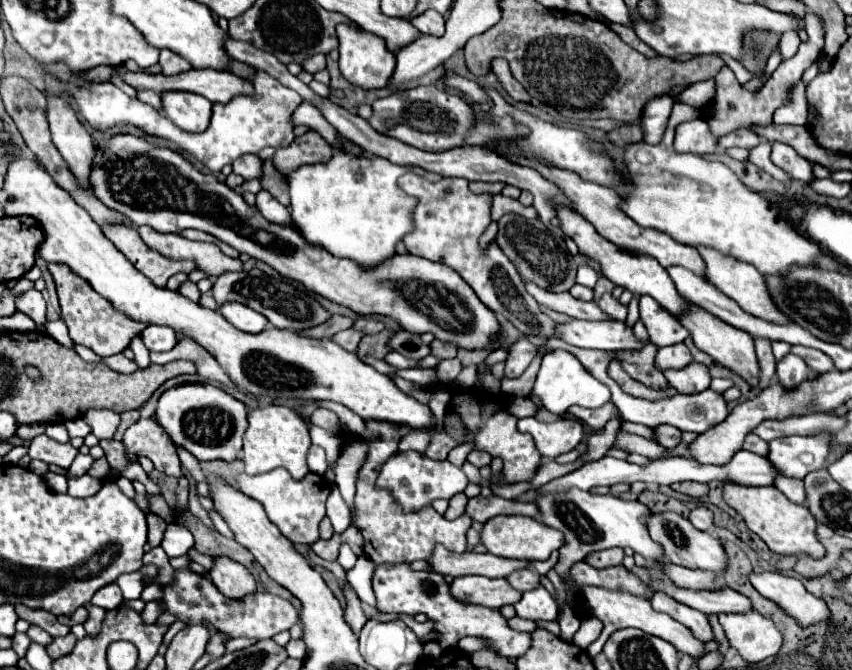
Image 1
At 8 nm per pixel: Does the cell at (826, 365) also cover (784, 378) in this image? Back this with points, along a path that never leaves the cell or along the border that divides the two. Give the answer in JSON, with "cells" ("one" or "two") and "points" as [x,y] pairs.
{"cells":"two","points":[[790,353],[803,358],[809,369],[815,370],[821,375]]}

